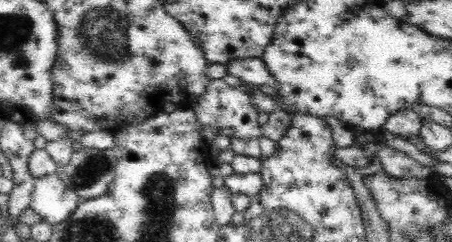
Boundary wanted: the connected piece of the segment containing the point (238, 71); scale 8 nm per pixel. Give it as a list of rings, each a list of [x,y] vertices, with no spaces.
[[[247,58],[247,59],[226,59],[226,74],[236,76],[242,82],[259,86],[272,86],[276,88],[276,79],[270,75],[270,71],[266,69],[266,65],[262,58]]]

